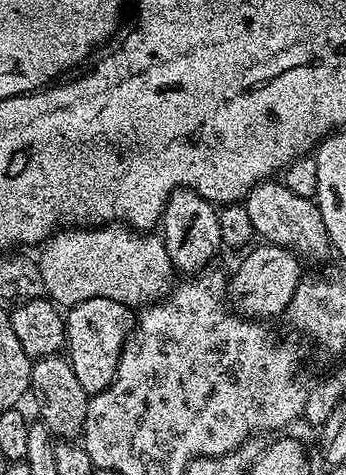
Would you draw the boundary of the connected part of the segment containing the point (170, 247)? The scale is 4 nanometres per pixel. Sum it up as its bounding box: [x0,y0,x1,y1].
[161,188,222,275]

